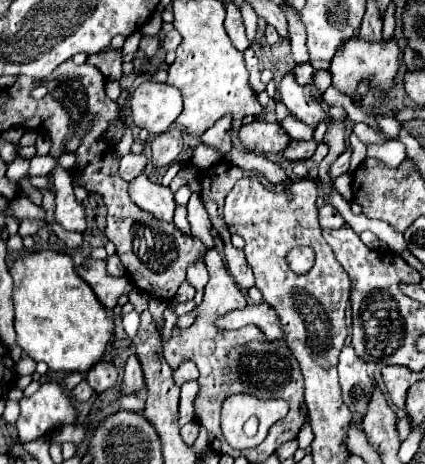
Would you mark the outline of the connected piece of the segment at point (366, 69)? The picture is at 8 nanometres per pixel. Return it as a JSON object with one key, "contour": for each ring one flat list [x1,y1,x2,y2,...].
{"contour":[[357,36,345,42,345,48,341,48,337,52,337,56,331,62,331,76,333,76,333,86,347,96,353,96,357,84,365,78,371,82,371,88,381,88,381,90,389,90,393,86,393,78,399,70,399,48,397,42,365,42,359,40]]}

